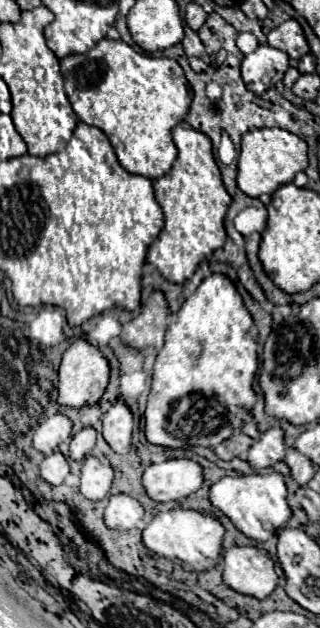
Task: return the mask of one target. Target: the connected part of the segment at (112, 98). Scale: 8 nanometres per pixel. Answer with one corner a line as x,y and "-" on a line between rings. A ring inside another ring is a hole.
104,38
104,40
100,40
92,50
84,52
84,54
72,54
72,56
62,58
62,60
60,60
60,70
62,70
62,76
64,76
64,90
66,90
68,98
70,98
70,104
72,104
72,108
74,108
78,120
84,122
84,124
90,124
90,126
100,128
100,130
108,136
108,140
110,140
110,144
112,144
112,148
114,148
114,152
116,152
116,156
118,156
118,162
120,162
120,166
122,166
126,172
130,172
130,174
140,174
140,176
146,176
146,178
150,178
150,180
156,180
156,178
160,178
160,176
164,176
164,174
170,172
170,168
172,168
172,164
174,164
174,160
176,160
176,146
174,146
174,142
172,142
172,128
174,128
176,124
184,122
184,118
186,118
188,112
190,112
190,102
192,102
190,84
188,84
188,80
186,80
186,76
184,76
184,72
182,72
182,68
180,68
178,62
174,62
174,60
170,60
170,58
154,58
154,56
138,54
134,48
130,48
130,46
128,46
126,42
122,42
122,40
108,40
108,38

